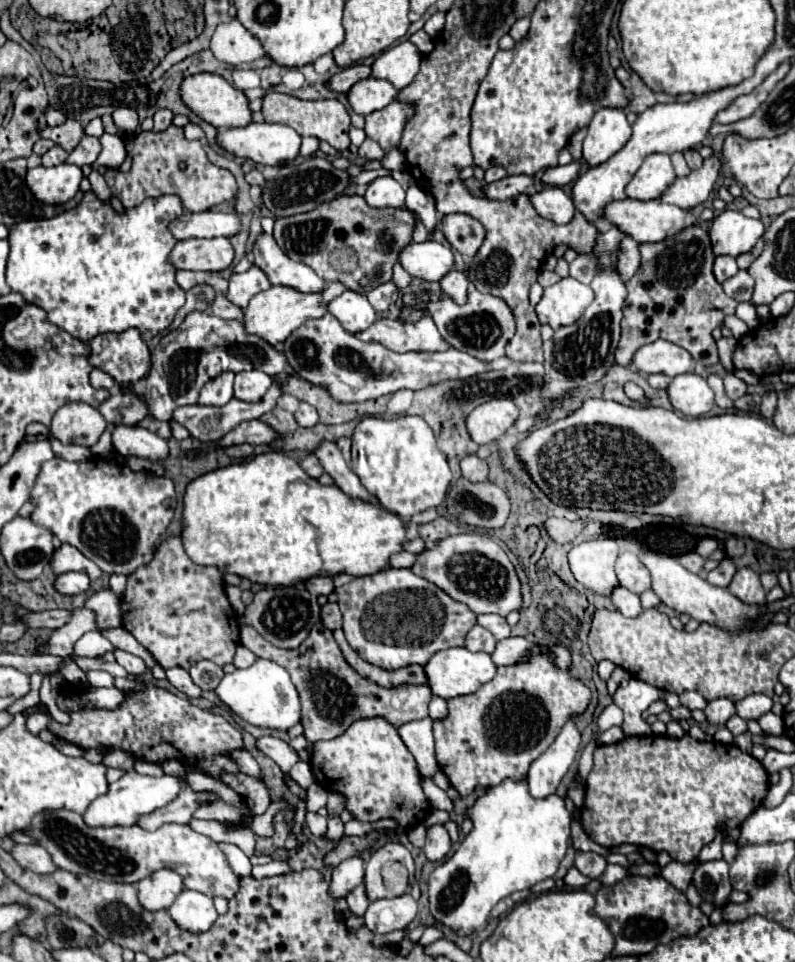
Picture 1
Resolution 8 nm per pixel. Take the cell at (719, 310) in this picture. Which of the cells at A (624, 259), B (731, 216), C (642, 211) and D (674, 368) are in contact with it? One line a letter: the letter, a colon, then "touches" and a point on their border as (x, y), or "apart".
A: touches (639, 264)
B: touches (711, 242)
C: touches (665, 238)
D: touches (667, 341)

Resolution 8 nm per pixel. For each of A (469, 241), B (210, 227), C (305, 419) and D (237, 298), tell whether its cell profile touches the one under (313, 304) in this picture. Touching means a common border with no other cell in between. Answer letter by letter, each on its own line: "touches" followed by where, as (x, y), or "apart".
A: apart
B: apart
C: apart
D: touches (254, 295)

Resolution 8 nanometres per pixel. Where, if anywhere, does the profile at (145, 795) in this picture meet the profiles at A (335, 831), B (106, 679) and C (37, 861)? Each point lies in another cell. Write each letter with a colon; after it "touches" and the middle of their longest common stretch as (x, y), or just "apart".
A: apart
B: apart
C: apart

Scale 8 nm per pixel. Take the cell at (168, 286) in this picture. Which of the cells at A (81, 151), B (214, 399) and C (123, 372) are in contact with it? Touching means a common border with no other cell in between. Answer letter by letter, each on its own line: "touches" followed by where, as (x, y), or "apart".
A: apart
B: apart
C: touches (119, 332)

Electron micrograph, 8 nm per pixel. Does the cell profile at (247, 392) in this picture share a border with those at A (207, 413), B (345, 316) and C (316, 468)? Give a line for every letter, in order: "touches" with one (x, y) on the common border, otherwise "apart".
A: touches (256, 401)
B: apart
C: apart

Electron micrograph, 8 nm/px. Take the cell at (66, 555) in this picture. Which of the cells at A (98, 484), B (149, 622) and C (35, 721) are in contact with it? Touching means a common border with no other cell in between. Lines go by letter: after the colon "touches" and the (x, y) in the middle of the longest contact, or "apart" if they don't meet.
A: touches (84, 555)
B: apart
C: apart

